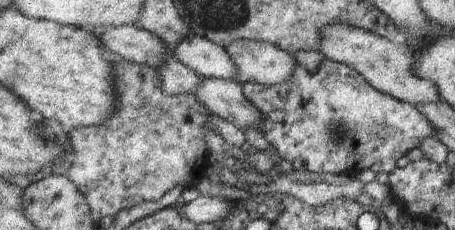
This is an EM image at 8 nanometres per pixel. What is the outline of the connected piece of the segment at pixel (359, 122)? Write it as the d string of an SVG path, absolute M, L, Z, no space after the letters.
M322 59L314 72L308 72L302 65L296 64L292 76L277 85L244 83L243 91L246 98L264 114L264 126L260 128L266 142L295 171L327 174L343 172L355 176L362 170L370 170L374 174L388 174L396 168L397 159L413 148L418 148L422 138L436 136L432 124L413 105L378 92L355 70L330 59Z

